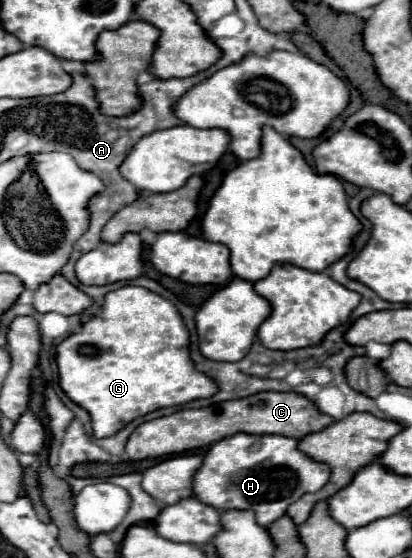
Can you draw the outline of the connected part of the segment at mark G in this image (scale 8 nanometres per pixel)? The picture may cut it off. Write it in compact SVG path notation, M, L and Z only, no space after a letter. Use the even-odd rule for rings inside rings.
M123 286L123 288L117 288L113 292L109 292L105 296L105 304L103 304L103 310L99 316L91 318L87 324L83 324L83 328L75 334L71 334L69 338L65 338L59 346L57 346L57 364L59 364L59 384L61 388L67 392L67 396L77 402L79 406L83 406L89 414L91 414L91 424L93 424L93 434L95 438L103 438L103 436L113 436L115 432L119 432L119 428L123 428L123 424L129 424L131 420L139 418L139 416L145 416L149 412L155 412L159 408L169 408L169 406L183 406L187 402L193 402L193 400L199 400L199 398L211 398L219 386L213 378L209 378L207 374L195 370L193 366L193 360L189 356L189 332L185 328L185 322L179 314L179 310L175 308L173 302L169 302L167 298L147 290L147 288L137 288L137 286Z

